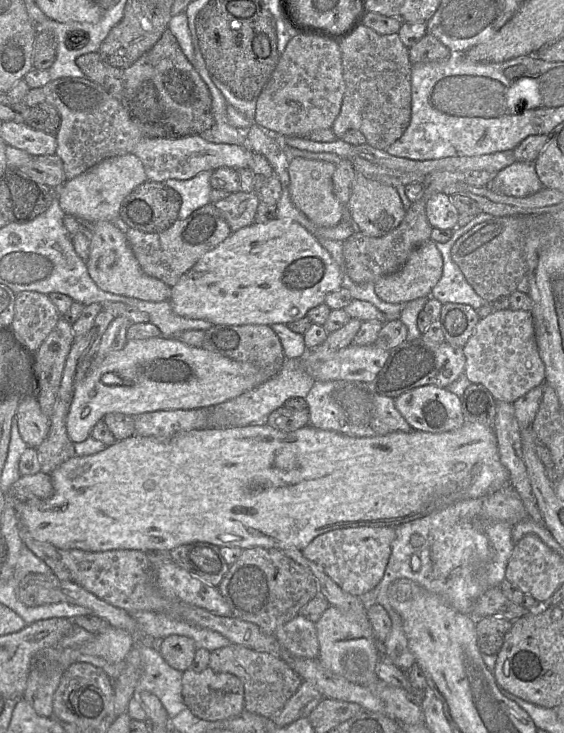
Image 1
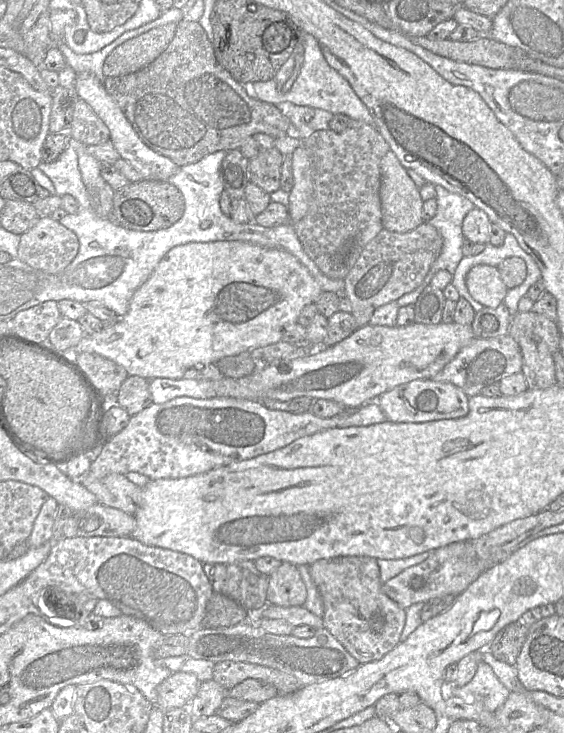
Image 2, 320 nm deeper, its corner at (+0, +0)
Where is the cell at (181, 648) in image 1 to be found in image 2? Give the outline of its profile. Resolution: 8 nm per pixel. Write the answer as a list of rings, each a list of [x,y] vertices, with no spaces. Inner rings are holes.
[[[173,672],[158,685],[154,706],[162,711],[188,707],[198,691],[199,684],[199,680],[192,673]]]

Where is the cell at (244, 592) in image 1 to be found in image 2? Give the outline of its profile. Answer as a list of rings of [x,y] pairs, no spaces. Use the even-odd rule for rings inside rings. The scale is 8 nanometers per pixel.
[[[282,561],[281,565],[268,576],[267,605],[280,607],[303,606],[306,588],[297,566]]]

